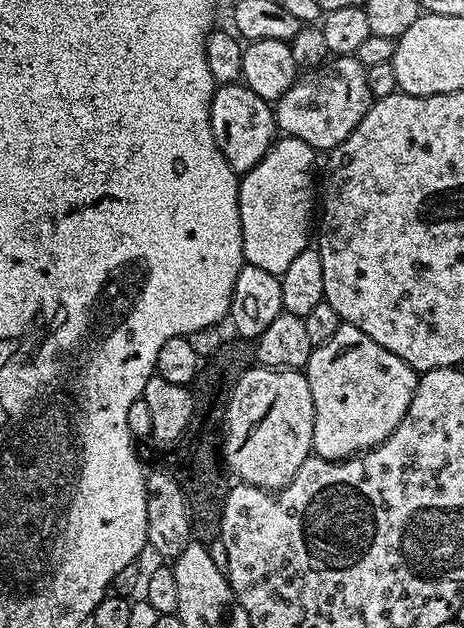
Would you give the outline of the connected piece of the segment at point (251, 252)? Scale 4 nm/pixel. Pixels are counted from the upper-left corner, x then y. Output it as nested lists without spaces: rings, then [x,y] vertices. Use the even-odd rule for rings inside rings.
[[[281,135],[268,151],[249,172],[239,177],[238,214],[242,222],[242,246],[244,259],[247,263],[270,270],[270,274],[281,277],[285,270],[302,254],[302,250],[310,247],[308,235],[313,235],[314,220],[312,224],[312,211],[318,208],[318,176],[312,171],[316,168],[317,149],[311,148],[293,136]]]

